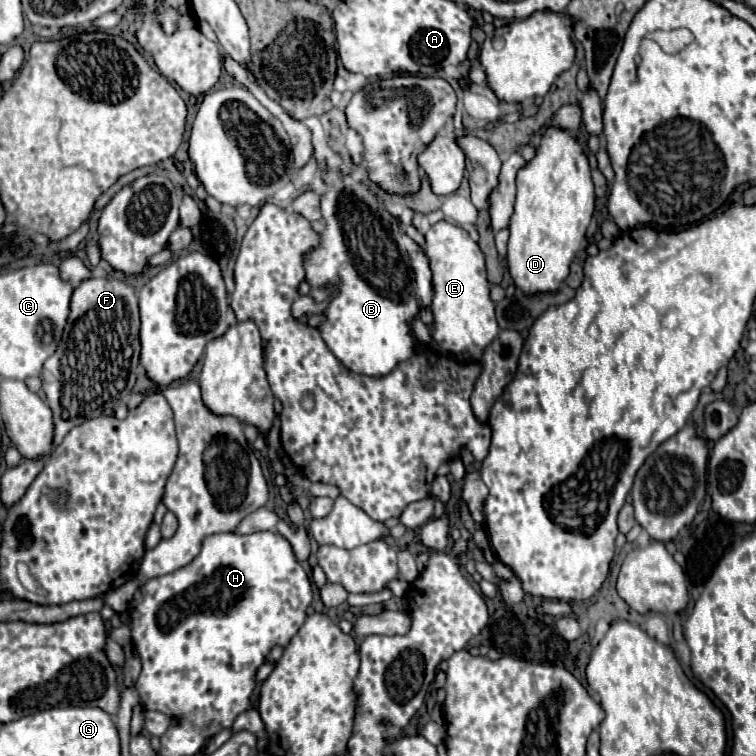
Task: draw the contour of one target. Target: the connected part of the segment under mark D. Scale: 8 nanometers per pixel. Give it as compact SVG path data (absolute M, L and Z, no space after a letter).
M547 126L545 132L541 134L541 142L535 150L535 156L529 162L525 162L525 166L517 172L517 202L509 222L511 236L509 236L507 264L515 284L523 292L537 294L559 290L561 282L569 274L569 264L583 242L593 210L595 210L595 194L593 194L591 168L581 142L563 128Z

